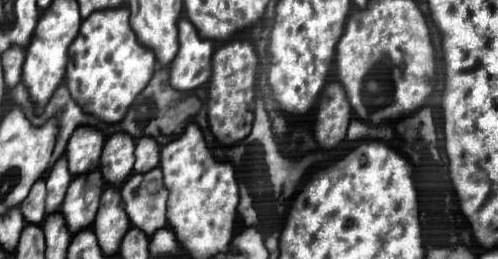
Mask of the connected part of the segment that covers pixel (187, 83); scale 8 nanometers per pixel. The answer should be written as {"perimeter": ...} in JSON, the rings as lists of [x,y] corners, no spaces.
{"perimeter":[[[179,20],[179,52],[169,66],[169,82],[175,90],[195,90],[211,78],[213,42],[201,40],[189,20]]]}

